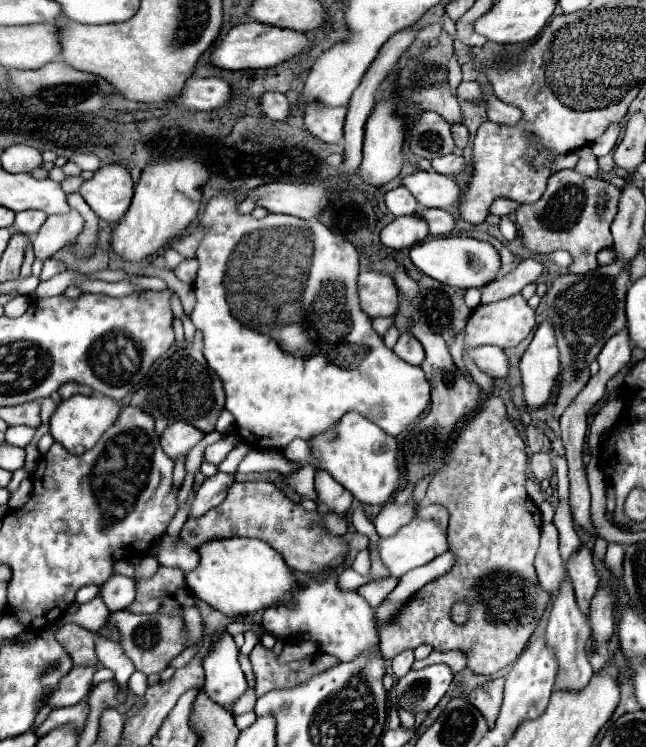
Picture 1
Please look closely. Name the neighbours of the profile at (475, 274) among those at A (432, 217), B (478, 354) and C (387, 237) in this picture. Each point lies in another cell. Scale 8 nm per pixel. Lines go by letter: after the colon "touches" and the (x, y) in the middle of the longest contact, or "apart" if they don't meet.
A: touches (441, 235)
B: apart
C: touches (418, 243)

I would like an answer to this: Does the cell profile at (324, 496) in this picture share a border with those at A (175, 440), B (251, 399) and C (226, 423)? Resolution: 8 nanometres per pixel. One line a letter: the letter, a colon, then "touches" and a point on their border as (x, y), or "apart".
A: apart
B: apart
C: apart

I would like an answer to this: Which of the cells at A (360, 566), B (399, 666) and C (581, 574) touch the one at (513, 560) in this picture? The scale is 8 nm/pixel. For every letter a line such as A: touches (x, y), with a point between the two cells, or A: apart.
A: apart
B: touches (402, 651)
C: apart

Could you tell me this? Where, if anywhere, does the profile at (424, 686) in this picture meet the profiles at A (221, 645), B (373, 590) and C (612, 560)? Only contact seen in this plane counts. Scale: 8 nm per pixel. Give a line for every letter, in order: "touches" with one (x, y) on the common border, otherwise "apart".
A: apart
B: apart
C: apart

